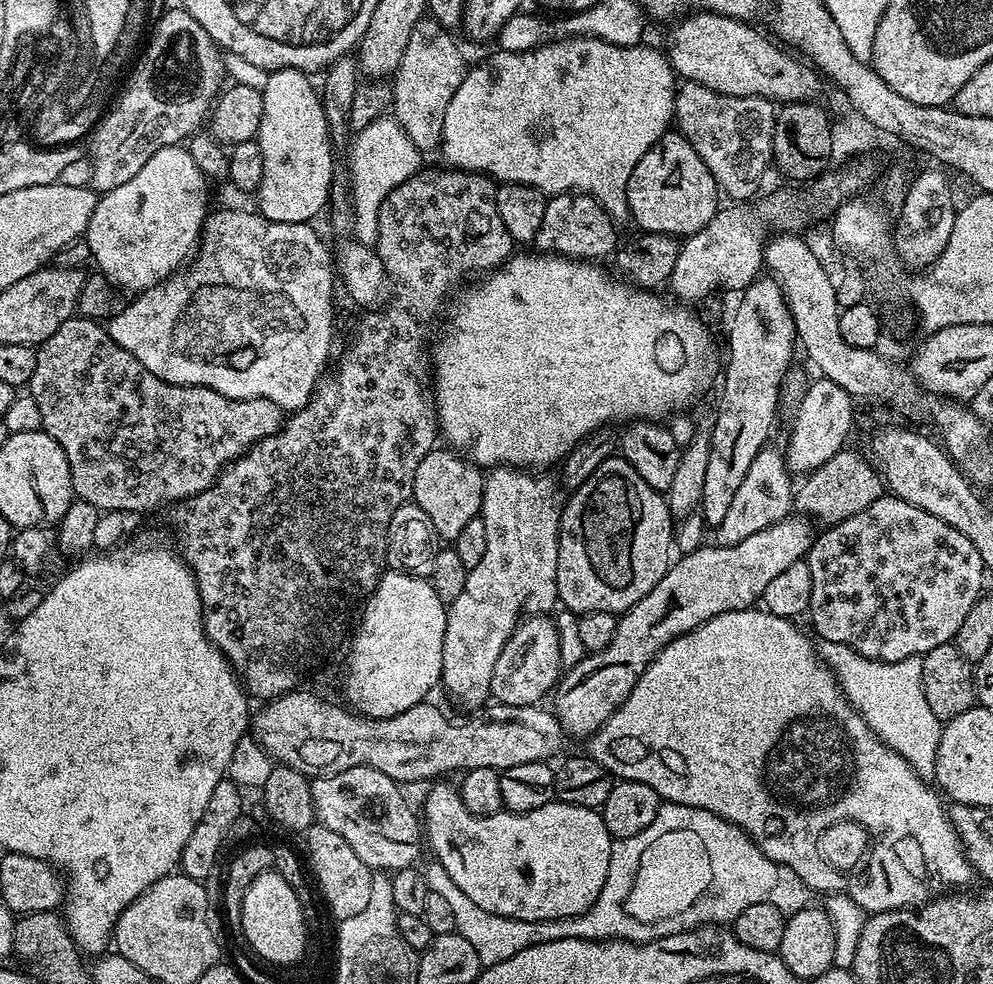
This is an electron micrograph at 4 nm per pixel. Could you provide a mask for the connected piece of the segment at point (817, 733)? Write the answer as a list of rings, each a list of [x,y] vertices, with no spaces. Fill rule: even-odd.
[[[753,606],[718,614],[692,632],[671,640],[650,661],[634,690],[630,690],[626,702],[622,702],[620,709],[587,741],[587,755],[597,760],[613,777],[650,786],[660,795],[661,801],[710,810],[716,816],[736,824],[760,847],[766,858],[794,870],[794,874],[798,874],[798,878],[802,878],[802,882],[813,893],[848,896],[865,913],[919,908],[938,896],[963,889],[960,887],[970,883],[974,877],[974,869],[964,852],[964,844],[952,824],[952,817],[941,793],[929,781],[923,780],[897,752],[887,748],[874,734],[874,730],[870,730],[868,723],[860,717],[859,710],[844,697],[836,675],[821,660],[817,645],[812,645],[813,637],[803,636],[794,624],[791,619],[775,616],[770,611]]]

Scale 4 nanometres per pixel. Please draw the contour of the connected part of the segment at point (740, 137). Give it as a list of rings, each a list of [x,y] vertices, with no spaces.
[[[684,80],[676,89],[674,124],[681,136],[698,150],[706,162],[717,189],[732,202],[748,202],[760,188],[768,167],[773,167],[772,139],[777,105],[761,96],[718,94],[693,80]]]

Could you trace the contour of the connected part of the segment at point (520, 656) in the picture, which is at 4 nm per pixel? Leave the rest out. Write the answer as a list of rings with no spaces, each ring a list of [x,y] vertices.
[[[544,614],[529,615],[516,625],[516,631],[506,642],[494,666],[491,699],[497,704],[510,706],[539,705],[543,701],[540,699],[555,689],[561,675],[560,639],[555,623]]]

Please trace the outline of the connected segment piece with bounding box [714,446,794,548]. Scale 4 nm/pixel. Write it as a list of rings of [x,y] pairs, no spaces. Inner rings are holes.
[[[765,446],[758,454],[758,458],[754,458],[754,462],[750,462],[750,470],[746,473],[746,478],[742,482],[742,486],[738,486],[738,494],[734,494],[734,503],[730,506],[729,513],[722,520],[720,525],[714,529],[716,536],[715,543],[721,548],[726,546],[734,546],[738,542],[742,542],[742,538],[750,538],[750,534],[758,534],[758,530],[766,530],[768,526],[774,526],[774,522],[785,520],[794,508],[794,480],[793,473],[788,471],[788,461],[785,453],[780,452],[773,446]]]

